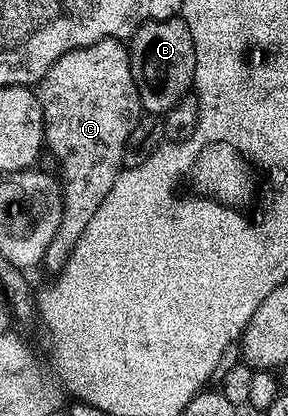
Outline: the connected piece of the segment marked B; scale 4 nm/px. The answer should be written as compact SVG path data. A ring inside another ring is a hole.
M180 16L143 23L133 33L127 48L131 75L137 84L141 108L146 114L164 115L168 109L175 107L175 103L179 103L179 99L183 99L192 90L195 75L195 43L191 31L185 26Z

